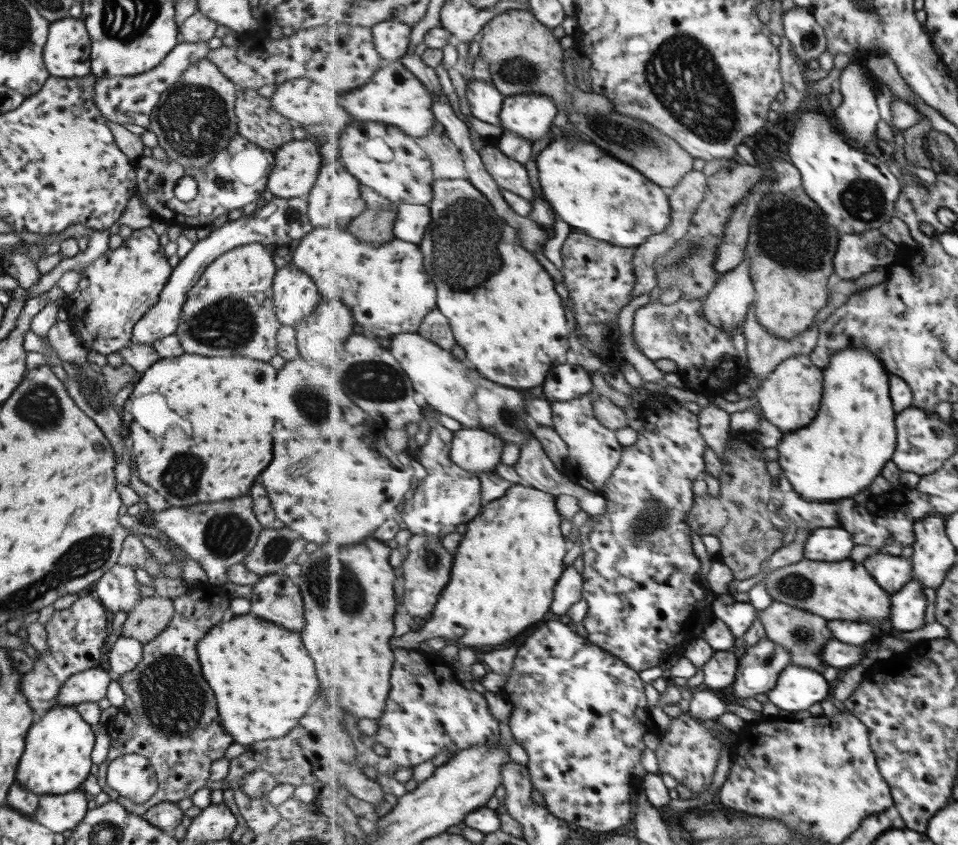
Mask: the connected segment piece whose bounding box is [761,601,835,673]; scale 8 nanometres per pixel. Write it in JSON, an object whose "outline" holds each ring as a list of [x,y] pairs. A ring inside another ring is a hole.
{"outline":[[[774,601],[774,603],[766,608],[761,614],[762,621],[765,626],[766,638],[785,646],[787,652],[791,652],[791,660],[795,666],[805,666],[817,670],[817,672],[825,672],[829,665],[823,661],[823,649],[832,640],[833,632],[829,629],[831,622],[821,615],[810,613],[809,611],[789,606],[789,603]]]}

